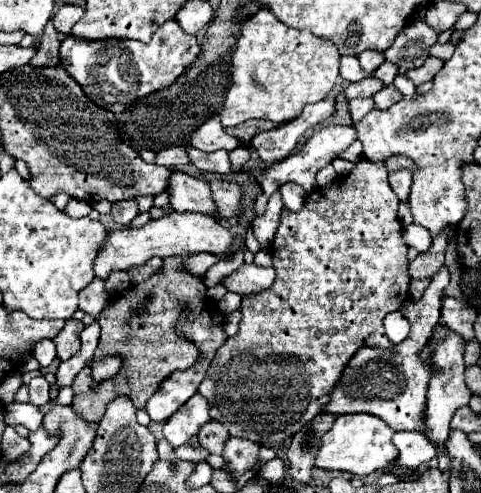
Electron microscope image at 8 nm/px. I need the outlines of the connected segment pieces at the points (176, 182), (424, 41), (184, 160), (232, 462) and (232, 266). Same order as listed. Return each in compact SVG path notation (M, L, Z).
M175 171L171 175L171 185L169 185L169 195L171 195L171 207L179 213L203 213L211 215L213 219L221 219L215 207L215 201L211 197L211 187L207 181L195 179L191 175L185 175L181 171Z
M413 21L407 29L399 31L399 37L395 37L391 49L387 49L385 59L395 63L399 73L417 69L429 57L429 49L437 43L437 37L439 33L425 21Z
M167 147L161 149L153 161L155 165L165 165L165 167L179 167L179 165L187 165L189 157L185 153L185 147Z
M229 437L223 449L223 457L229 463L227 471L237 477L257 463L257 455L259 455L259 445L239 437Z
M245 245L241 249L237 249L237 255L235 259L231 259L227 265L213 265L207 273L205 273L205 281L209 287L215 287L221 283L223 277L231 275L239 265L243 265L243 251L245 251Z

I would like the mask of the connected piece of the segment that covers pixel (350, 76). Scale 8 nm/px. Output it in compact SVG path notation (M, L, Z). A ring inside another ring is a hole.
M343 55L341 57L341 77L347 81L361 81L365 77L373 77L371 73L365 73L359 65L359 59L353 55Z

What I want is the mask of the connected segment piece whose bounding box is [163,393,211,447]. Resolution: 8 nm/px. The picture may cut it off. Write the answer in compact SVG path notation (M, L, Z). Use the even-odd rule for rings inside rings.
M197 393L183 405L183 409L179 409L179 413L173 413L173 417L165 421L163 435L173 447L181 447L187 445L189 439L195 437L201 425L205 425L207 421L211 421L209 405Z

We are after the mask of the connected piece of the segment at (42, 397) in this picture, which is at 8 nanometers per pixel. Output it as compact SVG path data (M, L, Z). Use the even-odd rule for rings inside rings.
M43 375L31 379L29 383L29 403L31 405L45 405L49 401L49 383Z

